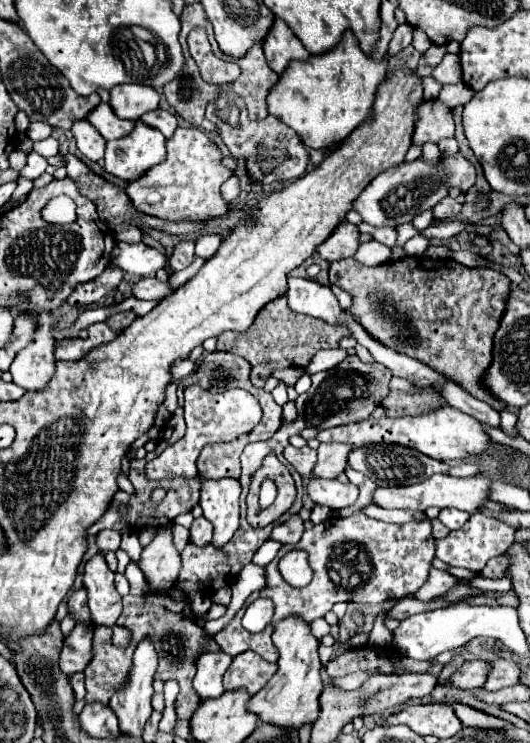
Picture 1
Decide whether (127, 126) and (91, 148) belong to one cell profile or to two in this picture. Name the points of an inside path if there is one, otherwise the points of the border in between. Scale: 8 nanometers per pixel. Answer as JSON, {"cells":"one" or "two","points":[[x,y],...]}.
{"cells":"two","points":[[87,120],[101,133],[103,139],[106,139],[108,142]]}

